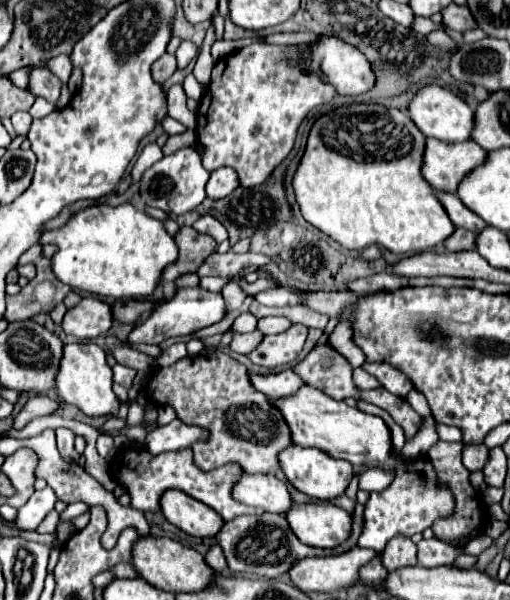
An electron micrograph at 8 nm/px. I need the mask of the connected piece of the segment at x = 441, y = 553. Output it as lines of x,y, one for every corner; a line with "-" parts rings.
437,538
431,540
421,540
419,544
419,552
417,552
417,562
419,566
425,568
435,568
435,566
443,566
443,564
453,564
455,558
461,554
459,548
453,548

